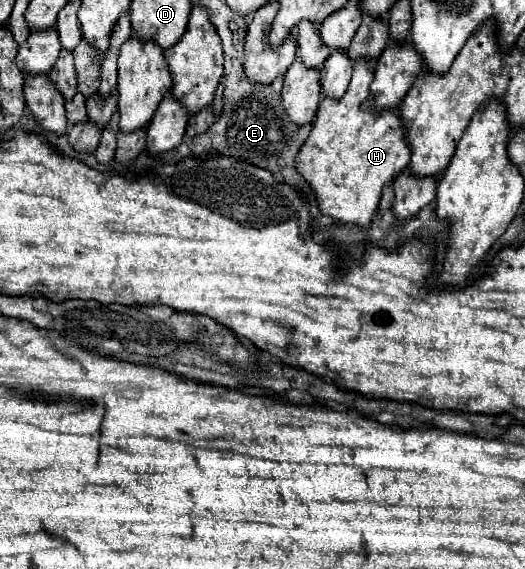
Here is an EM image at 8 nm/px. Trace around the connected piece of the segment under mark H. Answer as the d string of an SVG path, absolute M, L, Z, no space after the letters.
M355 63L353 79L347 93L333 103L323 99L315 115L313 131L303 143L295 167L315 189L319 209L343 223L355 223L363 229L371 225L377 211L381 189L387 181L405 171L411 161L411 149L405 139L405 125L399 111L385 115L369 115L361 107L369 99L369 83L373 81L371 63Z

